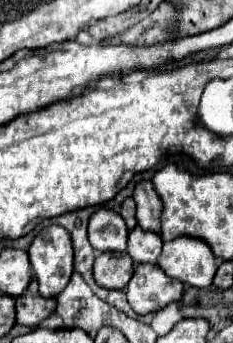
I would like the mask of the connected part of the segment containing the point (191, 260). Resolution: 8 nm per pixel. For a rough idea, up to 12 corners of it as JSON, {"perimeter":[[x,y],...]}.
{"perimeter":[[189,237],[163,243],[157,265],[191,287],[217,271],[209,245]]}

